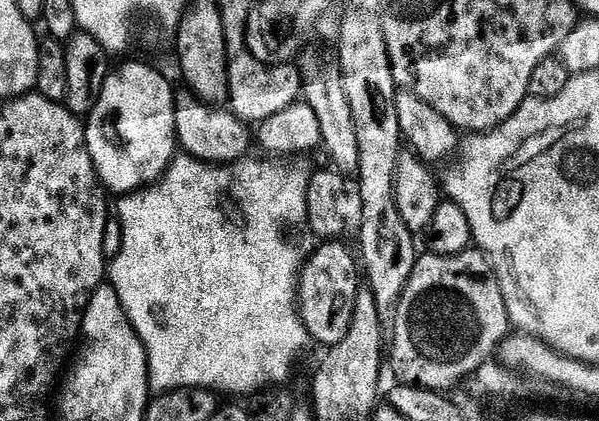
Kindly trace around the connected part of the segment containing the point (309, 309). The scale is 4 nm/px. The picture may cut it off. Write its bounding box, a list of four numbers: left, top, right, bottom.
[296,240,360,347]

